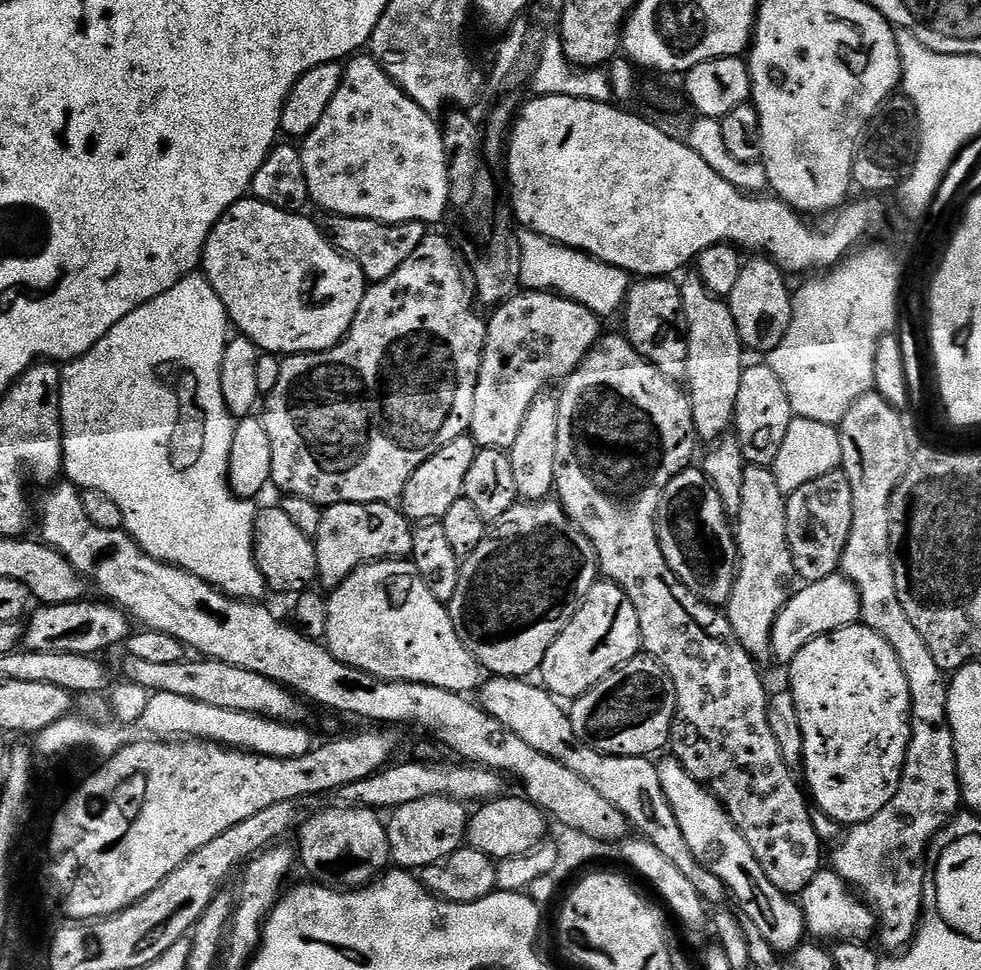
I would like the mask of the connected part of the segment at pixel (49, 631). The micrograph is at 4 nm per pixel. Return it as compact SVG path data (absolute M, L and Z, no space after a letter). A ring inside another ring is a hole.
M91 599L76 600L72 604L46 604L27 617L22 632L22 644L30 652L69 652L83 656L104 654L115 644L123 645L130 635L130 617L123 608L107 602L91 604Z

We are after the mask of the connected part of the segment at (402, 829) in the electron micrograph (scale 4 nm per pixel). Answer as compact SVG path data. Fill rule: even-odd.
M431 796L418 798L418 802L406 802L406 806L391 813L392 820L387 821L388 841L392 851L391 863L400 870L421 870L432 864L444 862L448 856L465 847L468 835L470 812L461 801L451 800L449 796Z

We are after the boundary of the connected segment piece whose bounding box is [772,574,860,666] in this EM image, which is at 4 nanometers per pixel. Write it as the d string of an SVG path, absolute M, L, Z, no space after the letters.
M843 574L827 576L821 580L805 583L800 587L793 591L792 596L786 602L786 606L778 614L778 618L774 622L774 630L772 631L773 657L777 661L780 659L784 666L791 665L792 659L798 654L798 650L802 650L802 646L806 646L814 638L825 636L834 630L845 628L860 620L860 595L856 593L856 585L851 584L847 576Z

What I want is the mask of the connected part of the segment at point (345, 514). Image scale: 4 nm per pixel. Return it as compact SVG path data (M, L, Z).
M329 504L322 511L322 526L314 538L316 546L316 580L324 590L337 588L354 570L375 560L403 560L412 555L413 525L399 507L386 504Z

